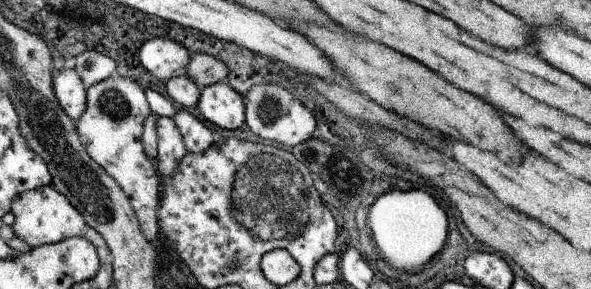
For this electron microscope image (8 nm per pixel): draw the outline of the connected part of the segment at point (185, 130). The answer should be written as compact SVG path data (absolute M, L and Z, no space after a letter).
M185 109L175 110L174 121L178 124L178 128L182 132L186 148L189 152L202 152L208 148L213 142L213 135L209 127Z

